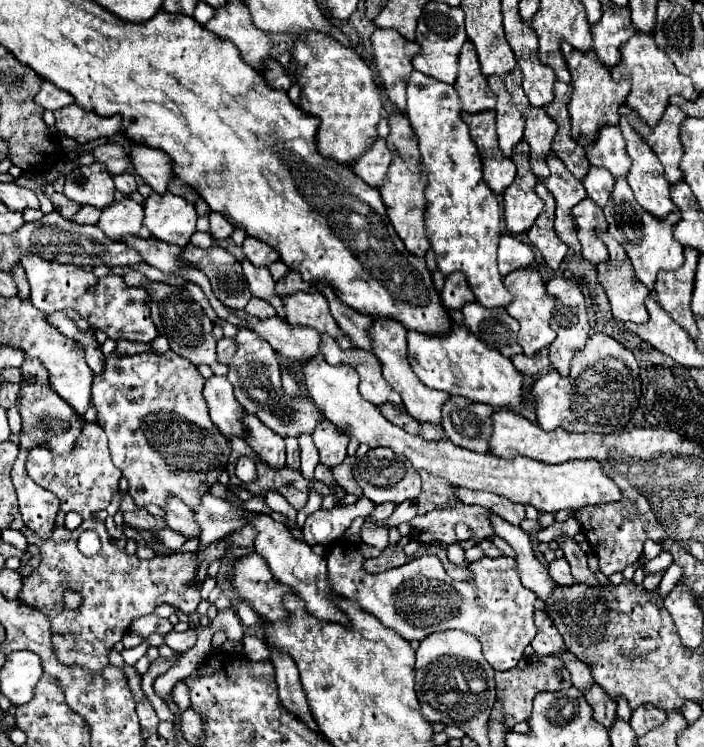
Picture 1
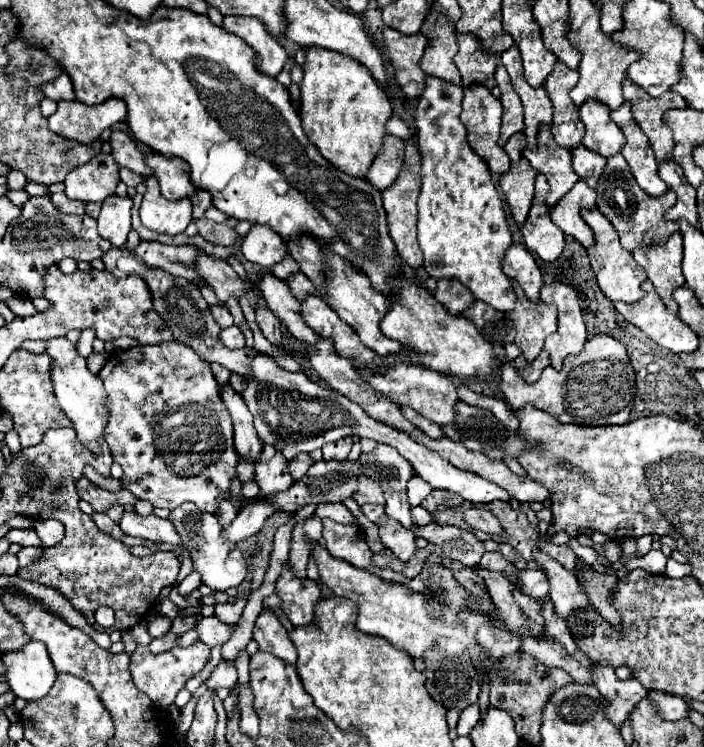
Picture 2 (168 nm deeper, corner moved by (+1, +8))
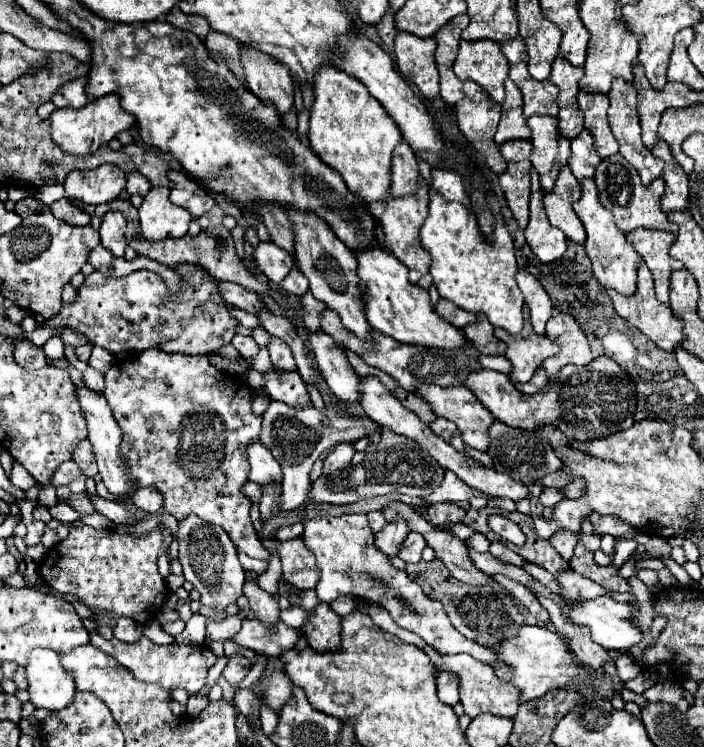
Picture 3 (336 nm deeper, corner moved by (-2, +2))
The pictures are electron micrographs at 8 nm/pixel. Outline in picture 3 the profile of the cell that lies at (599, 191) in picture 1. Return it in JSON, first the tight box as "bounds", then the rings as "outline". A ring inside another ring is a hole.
{"bounds":[567,130,601,178],"outline":[[[583,130],[571,140],[571,158],[567,160],[567,166],[571,168],[575,178],[593,178],[599,160],[601,158],[595,150],[595,140],[589,130]]]}

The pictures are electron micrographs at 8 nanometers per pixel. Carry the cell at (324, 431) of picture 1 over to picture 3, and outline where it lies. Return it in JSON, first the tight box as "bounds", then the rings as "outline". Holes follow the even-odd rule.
{"bounds":[323,442,355,476],"outline":[[[345,442],[339,444],[337,450],[331,452],[331,454],[323,460],[323,464],[325,464],[325,466],[323,466],[323,474],[329,476],[329,474],[333,474],[335,470],[341,470],[341,468],[349,466],[353,454],[355,454],[355,450],[353,450],[351,444],[345,444]]]}

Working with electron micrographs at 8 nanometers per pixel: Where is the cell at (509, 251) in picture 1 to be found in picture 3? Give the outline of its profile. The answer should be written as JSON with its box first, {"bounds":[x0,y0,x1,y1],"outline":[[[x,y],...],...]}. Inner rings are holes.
{"bounds":[517,270,553,334],"outline":[[[525,270],[517,272],[517,284],[525,298],[525,304],[529,306],[531,324],[535,328],[535,334],[545,334],[545,324],[553,316],[553,304],[551,304],[547,292],[539,284],[539,280]]]}

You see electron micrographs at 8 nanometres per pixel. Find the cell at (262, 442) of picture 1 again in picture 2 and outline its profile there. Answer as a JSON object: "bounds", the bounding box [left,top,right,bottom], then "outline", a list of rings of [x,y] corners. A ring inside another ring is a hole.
{"bounds":[256,444,292,496],"outline":[[[264,444],[260,456],[256,458],[256,484],[260,486],[260,494],[268,496],[272,492],[282,492],[292,484],[292,476],[288,472],[288,462],[270,444]]]}

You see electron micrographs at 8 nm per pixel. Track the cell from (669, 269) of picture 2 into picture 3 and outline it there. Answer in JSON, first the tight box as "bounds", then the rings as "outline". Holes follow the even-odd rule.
{"bounds":[627,228,683,302],"outline":[[[637,228],[627,234],[627,240],[633,242],[637,254],[649,266],[655,282],[655,296],[659,302],[669,302],[669,278],[673,270],[683,268],[683,264],[669,256],[671,242],[675,234],[665,230],[645,230]]]}

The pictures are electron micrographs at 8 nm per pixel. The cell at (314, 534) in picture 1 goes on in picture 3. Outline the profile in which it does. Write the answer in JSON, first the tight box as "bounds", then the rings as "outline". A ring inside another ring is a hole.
{"bounds":[263,538,319,590],"outline":[[[301,538],[293,540],[263,540],[263,546],[271,556],[279,556],[283,564],[283,578],[299,588],[309,590],[319,582],[319,568],[315,562],[315,554],[303,544]]]}

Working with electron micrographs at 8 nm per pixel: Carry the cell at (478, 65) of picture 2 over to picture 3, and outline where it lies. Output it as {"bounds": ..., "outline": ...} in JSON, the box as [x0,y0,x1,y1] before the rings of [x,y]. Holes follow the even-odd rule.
{"bounds":[455,40,509,100],"outline":[[[461,40],[455,60],[455,74],[461,80],[475,80],[495,100],[505,98],[503,80],[509,76],[509,62],[501,52],[499,42]]]}

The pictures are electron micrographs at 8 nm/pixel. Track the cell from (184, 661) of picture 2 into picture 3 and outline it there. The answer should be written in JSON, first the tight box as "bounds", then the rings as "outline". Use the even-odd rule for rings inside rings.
{"bounds":[91,632,217,694],"outline":[[[91,632],[91,644],[101,648],[105,654],[111,654],[113,658],[117,658],[119,664],[123,664],[127,670],[131,670],[131,674],[135,678],[145,680],[145,682],[159,682],[165,690],[171,690],[171,688],[179,686],[179,688],[185,688],[189,694],[195,694],[205,686],[207,670],[217,660],[217,656],[205,644],[167,644],[167,646],[159,646],[145,636],[139,638],[137,642],[125,644],[125,642],[119,642],[115,638],[105,640],[103,636],[99,636],[99,632]]]}

